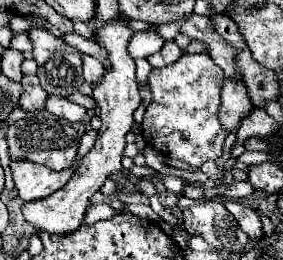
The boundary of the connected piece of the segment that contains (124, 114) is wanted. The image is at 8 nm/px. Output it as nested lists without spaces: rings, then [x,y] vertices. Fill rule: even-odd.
[[[117,16],[113,22],[107,22],[103,26],[93,28],[91,40],[99,44],[107,52],[109,68],[105,70],[103,78],[93,86],[93,98],[99,104],[99,118],[101,118],[101,130],[97,134],[95,146],[81,158],[79,168],[75,170],[73,178],[55,194],[35,200],[35,202],[25,202],[23,204],[23,214],[29,224],[33,224],[37,230],[45,230],[51,234],[67,234],[75,232],[85,216],[85,210],[89,206],[89,198],[103,186],[109,174],[121,172],[121,158],[123,158],[123,148],[125,148],[125,134],[133,126],[133,112],[137,110],[141,96],[137,90],[137,80],[135,80],[135,60],[131,58],[127,46],[133,38],[133,30],[129,28],[129,18],[127,16]]]

